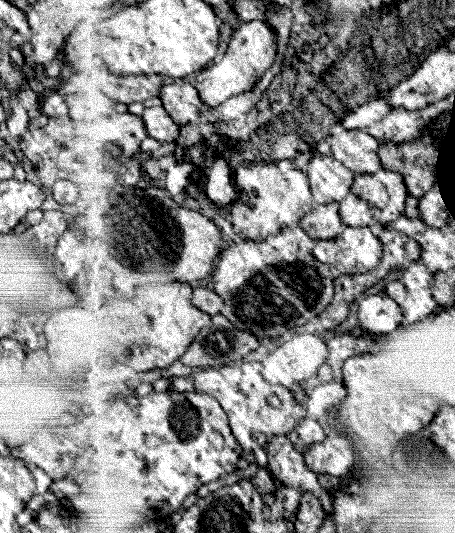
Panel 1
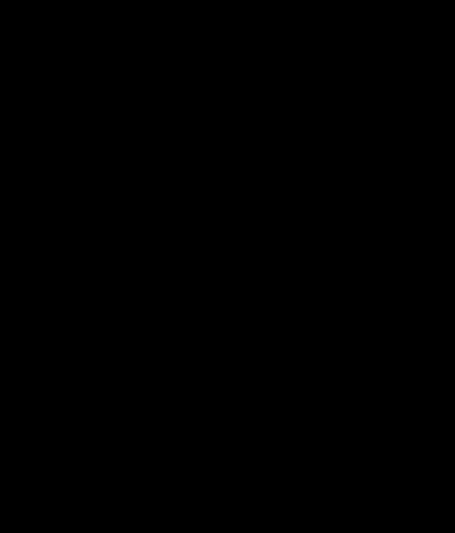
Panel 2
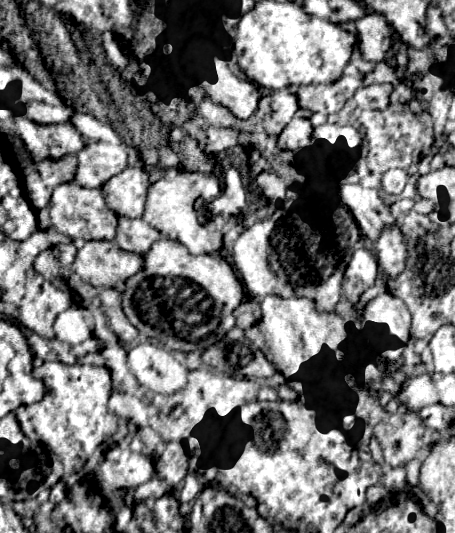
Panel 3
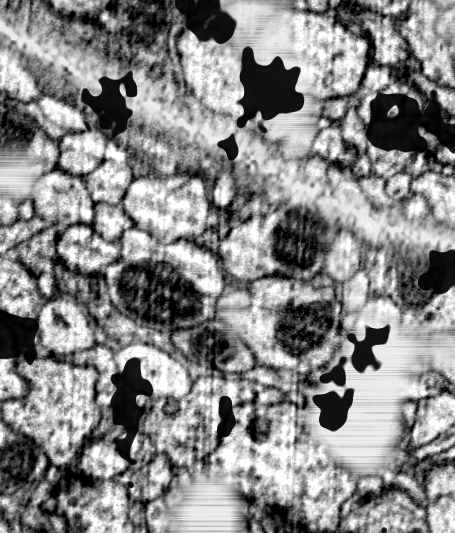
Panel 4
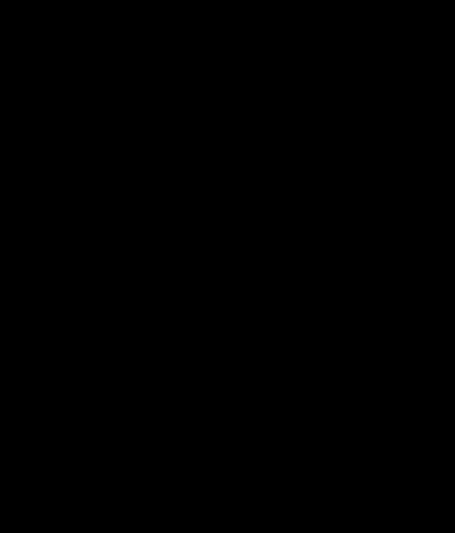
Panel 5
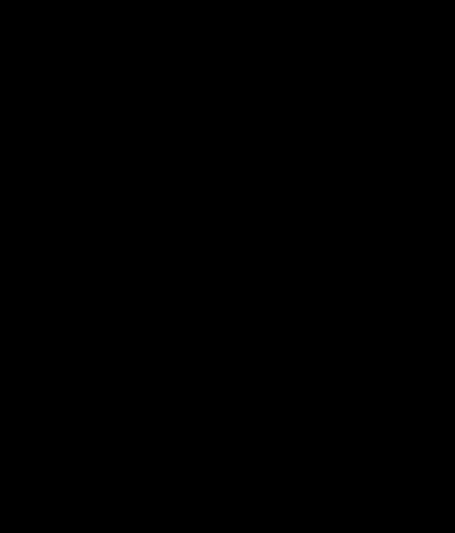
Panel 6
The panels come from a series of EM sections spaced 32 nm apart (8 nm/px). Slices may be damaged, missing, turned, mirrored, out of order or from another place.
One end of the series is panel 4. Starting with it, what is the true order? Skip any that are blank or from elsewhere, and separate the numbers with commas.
4, 1, 3

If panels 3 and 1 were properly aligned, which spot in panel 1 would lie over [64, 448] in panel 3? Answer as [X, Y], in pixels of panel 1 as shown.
[389, 437]

